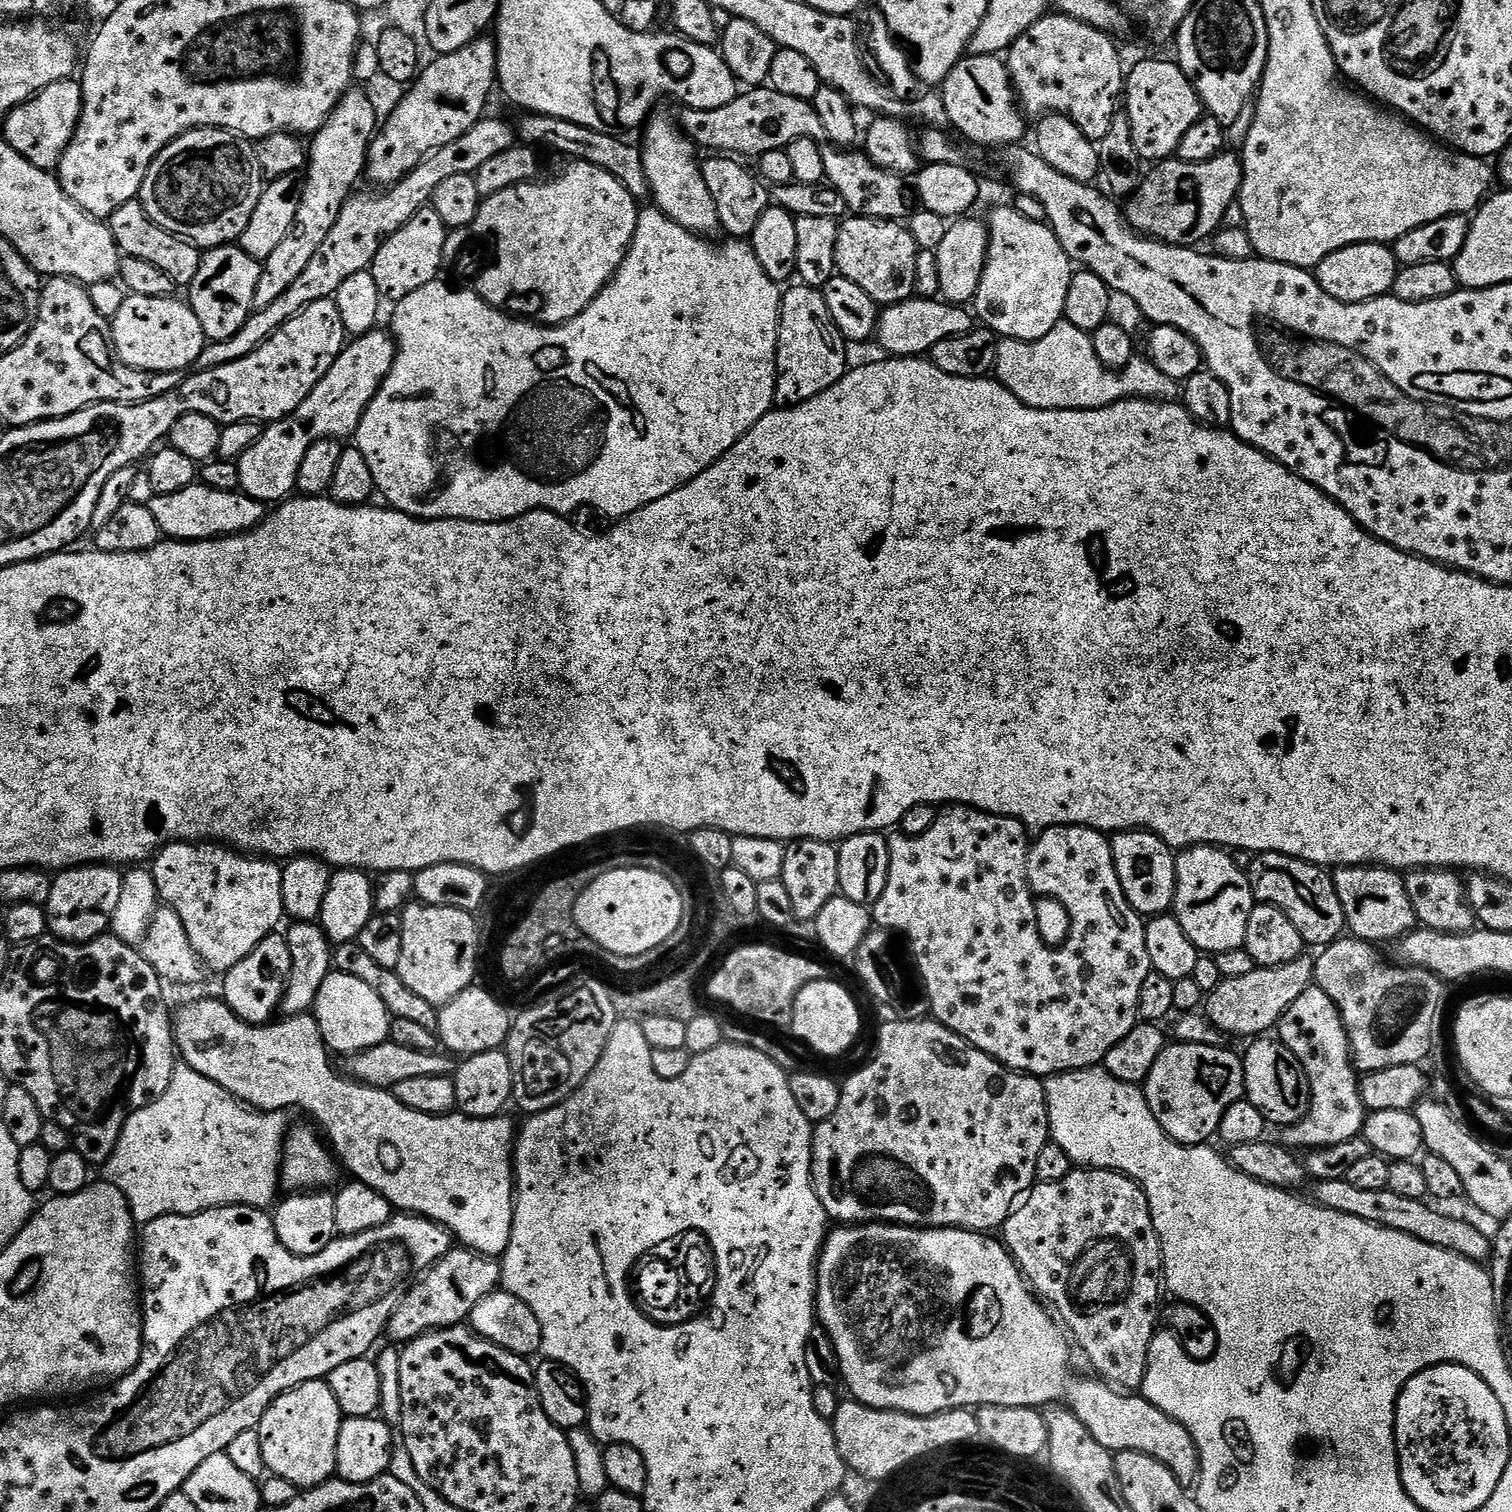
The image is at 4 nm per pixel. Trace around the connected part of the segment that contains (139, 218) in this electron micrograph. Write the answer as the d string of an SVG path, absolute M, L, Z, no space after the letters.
M139 199L126 202L114 210L110 218L112 237L116 239L116 247L124 256L142 258L142 262L151 262L162 270L177 286L187 286L194 282L194 274L198 274L198 266L202 255L201 249L185 240L182 236L175 236L172 232L162 230L146 214L146 210L140 205Z

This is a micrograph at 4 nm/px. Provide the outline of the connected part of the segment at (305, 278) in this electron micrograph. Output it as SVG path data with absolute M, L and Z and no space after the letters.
M480 119L477 124L470 126L470 130L466 130L466 134L462 134L462 138L454 138L454 142L429 152L421 164L410 170L410 174L406 174L397 184L380 190L384 192L377 196L372 192L360 191L349 196L342 206L342 214L338 214L338 222L334 222L334 230L330 230L326 242L318 246L318 254L310 258L310 266L302 270L302 274L295 279L294 286L290 286L290 290L286 290L282 298L276 298L265 308L253 311L238 334L228 340L209 343L206 354L198 361L199 371L205 372L218 366L226 366L238 358L246 358L259 344L269 340L288 319L310 306L310 302L335 297L346 278L353 277L359 271L371 269L380 245L395 232L402 230L402 226L406 226L406 222L410 222L414 214L426 207L434 190L438 190L444 179L451 178L453 174L471 176L479 168L486 166L490 158L517 147L518 132L513 125L511 128L504 120L488 119Z

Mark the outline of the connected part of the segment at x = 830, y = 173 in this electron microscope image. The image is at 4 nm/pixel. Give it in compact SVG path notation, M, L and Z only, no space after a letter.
M832 146L822 147L824 175L830 178L831 187L842 194L848 212L858 216L873 216L875 220L907 221L918 208L918 197L913 185L903 175L878 166L860 150L837 150Z

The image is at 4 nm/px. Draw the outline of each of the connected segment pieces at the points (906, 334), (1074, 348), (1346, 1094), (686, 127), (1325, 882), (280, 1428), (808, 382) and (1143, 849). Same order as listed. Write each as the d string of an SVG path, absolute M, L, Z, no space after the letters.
M913 297L902 303L887 305L877 321L876 338L889 355L898 358L916 358L929 353L938 342L958 334L968 333L974 327L973 315L965 307L931 297Z
M1067 322L1056 324L1050 334L1037 340L1001 339L994 376L1023 404L1042 410L1105 408L1129 398L1172 402L1182 392L1181 385L1162 374L1144 354L1133 355L1129 364L1122 369L1107 368L1098 354L1094 354L1091 335Z
M1319 986L1307 988L1302 998L1286 1010L1278 1025L1278 1039L1304 1067L1312 1095L1308 1113L1296 1124L1289 1124L1283 1129L1284 1147L1289 1150L1325 1148L1361 1135L1366 1109L1360 1097L1360 1080L1352 1063L1348 1035L1340 1010Z
M756 86L751 90L741 91L734 98L734 102L721 108L711 108L705 112L698 112L695 108L684 108L681 113L681 116L678 116L678 123L683 128L685 136L693 144L697 146L705 144L706 147L712 148L708 150L715 150L720 154L759 158L774 147L772 135L776 132L776 124L780 124L781 130L789 132L787 135L792 138L824 136L822 122L818 122L818 114L809 101L778 94L778 90L771 86Z
M1266 852L1257 855L1246 871L1252 895L1259 903L1282 910L1282 914L1298 926L1298 934L1304 936L1305 945L1327 946L1345 935L1344 911L1342 902L1338 902L1336 881L1325 869L1293 856Z
M311 1380L283 1392L260 1420L264 1467L271 1475L286 1478L298 1490L317 1488L336 1476L338 1430L342 1413L334 1390L324 1380Z
M797 283L795 287L789 292L787 289L780 297L780 333L776 343L776 404L780 406L801 404L822 394L822 390L830 390L830 386L840 381L850 368L849 345L838 330L834 318L830 318L830 310L826 306L823 291L809 288L802 283Z
M1147 830L1115 833L1110 843L1122 890L1133 910L1145 918L1165 915L1176 903L1177 853L1166 841Z

